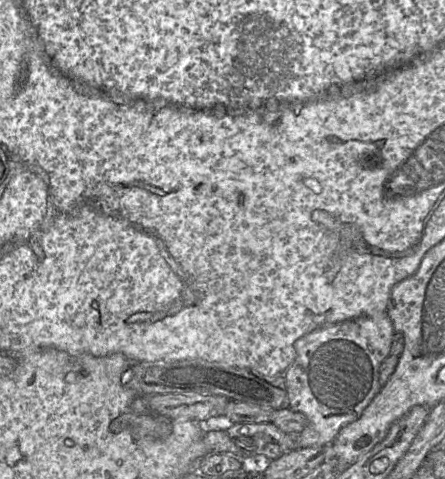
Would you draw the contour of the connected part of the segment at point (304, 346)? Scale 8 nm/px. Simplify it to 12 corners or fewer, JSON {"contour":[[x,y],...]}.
{"contour":[[385,311],[296,341],[299,448],[330,444],[382,388]]}

